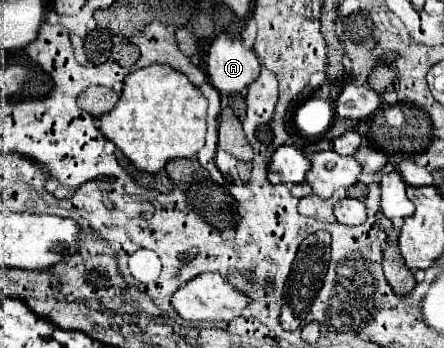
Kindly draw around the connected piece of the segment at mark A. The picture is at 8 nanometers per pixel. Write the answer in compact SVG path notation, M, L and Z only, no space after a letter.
M221 33L209 47L207 75L215 89L223 93L241 93L259 77L259 59L245 49L241 37Z

